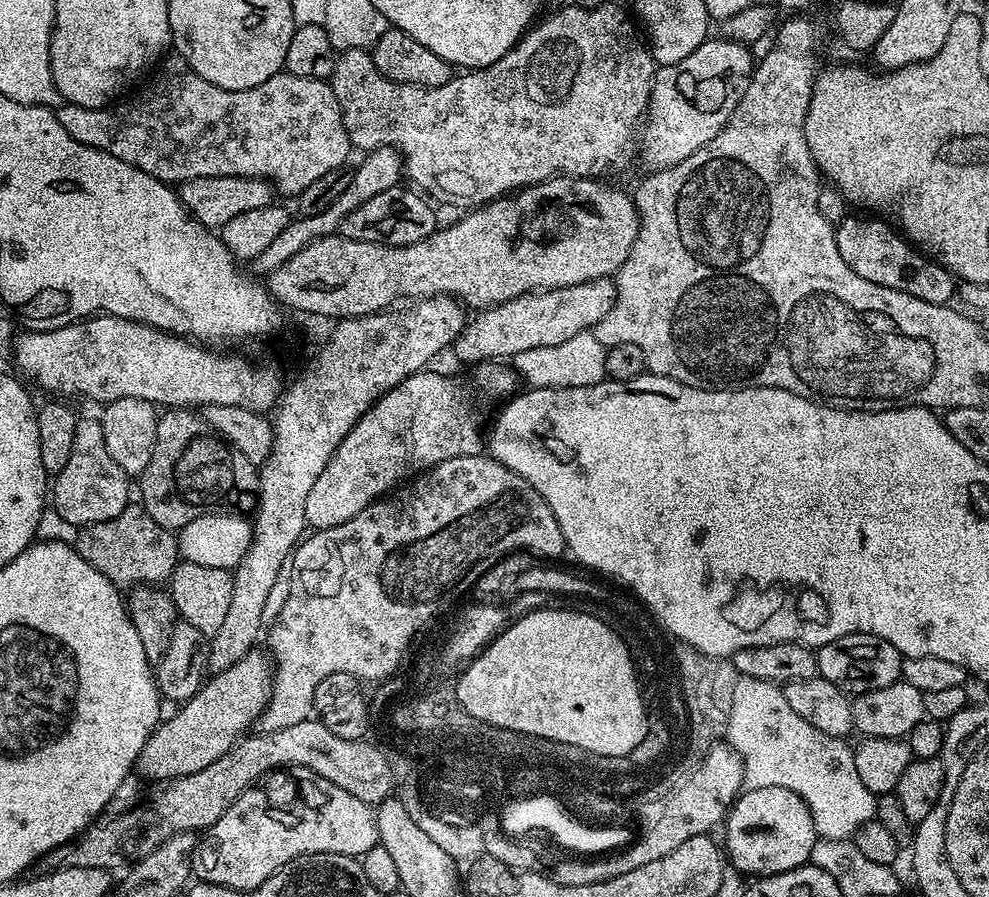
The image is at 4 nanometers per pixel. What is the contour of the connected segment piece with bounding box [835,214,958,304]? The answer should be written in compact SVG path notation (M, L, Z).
M864 214L856 215L860 216L845 215L835 225L838 254L842 254L842 262L846 262L846 266L850 266L854 274L866 278L866 282L922 298L922 302L948 304L951 301L950 298L958 287L958 281L951 272L913 247L891 223L880 218L869 218Z

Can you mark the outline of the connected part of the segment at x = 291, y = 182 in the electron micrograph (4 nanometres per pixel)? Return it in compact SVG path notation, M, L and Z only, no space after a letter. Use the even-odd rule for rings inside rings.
M172 54L167 60L168 64L159 65L160 73L133 100L102 108L64 102L55 109L58 122L62 122L70 138L106 154L114 154L114 158L122 158L122 162L130 162L130 166L146 170L146 174L165 182L183 182L203 176L241 176L266 180L279 195L281 192L296 198L310 182L322 178L322 174L345 167L350 141L338 98L334 98L328 80L302 78L281 70L266 78L262 86L250 90L222 90L222 86L206 82L206 78L198 75L179 56Z

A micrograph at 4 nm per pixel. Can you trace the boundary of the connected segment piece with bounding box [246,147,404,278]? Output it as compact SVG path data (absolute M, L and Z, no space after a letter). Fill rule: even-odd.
M392 147L373 148L365 156L367 157L360 166L353 169L352 178L349 186L346 186L345 193L333 205L328 206L322 214L291 219L285 230L278 234L278 238L274 238L270 245L262 250L262 254L258 254L256 258L247 263L247 271L253 277L267 278L274 270L278 270L283 262L288 262L294 254L298 254L298 251L304 249L310 242L320 240L324 236L335 235L343 225L345 218L358 206L362 206L363 202L368 202L375 195L382 194L383 190L395 188L401 183L404 174L404 160L396 149Z

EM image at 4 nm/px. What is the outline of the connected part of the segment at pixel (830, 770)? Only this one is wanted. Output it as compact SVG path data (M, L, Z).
M762 690L762 730L746 734L752 736L744 760L747 787L773 784L794 790L808 803L819 839L851 841L856 831L875 817L878 797L858 778L853 749L847 748L843 739L822 734L810 722L798 718L784 696Z

